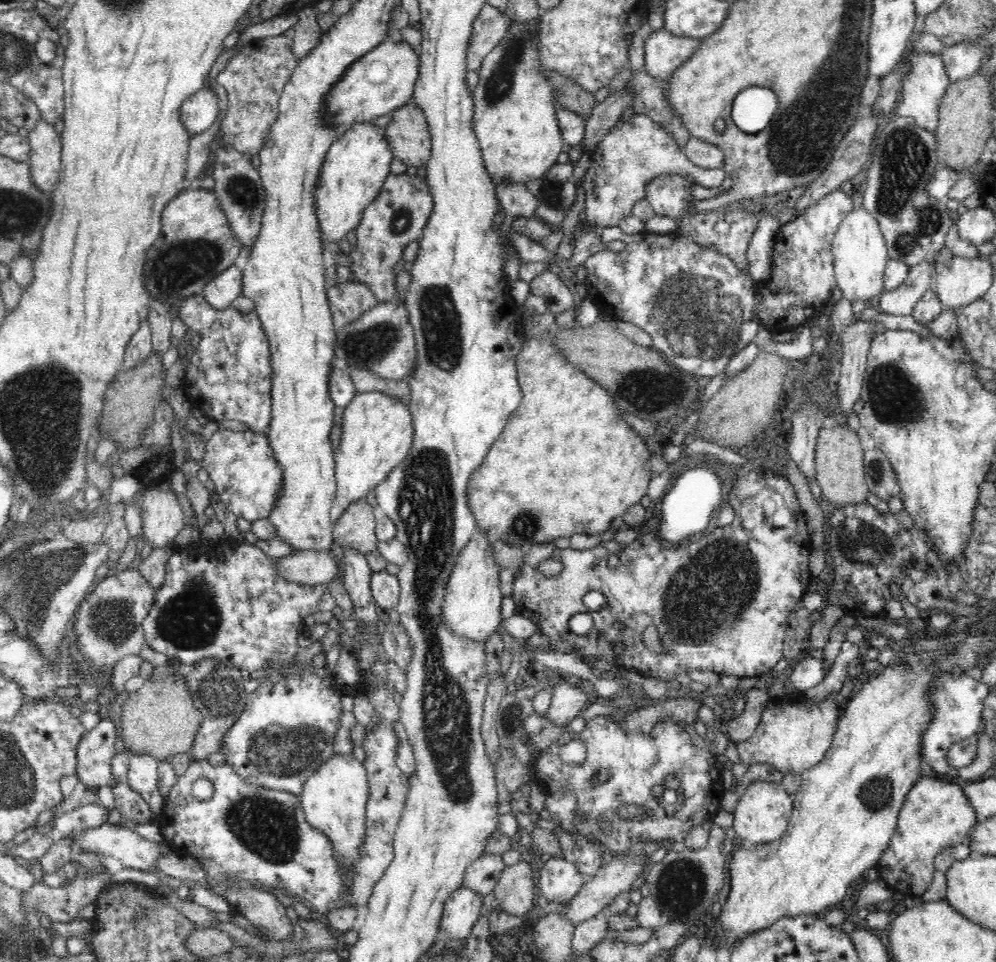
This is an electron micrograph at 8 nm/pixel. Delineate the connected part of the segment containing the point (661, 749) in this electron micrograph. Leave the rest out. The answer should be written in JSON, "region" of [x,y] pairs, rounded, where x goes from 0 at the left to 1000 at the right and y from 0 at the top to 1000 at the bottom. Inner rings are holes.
{"region":[[[598,743],[587,751],[586,757],[580,764],[575,764],[580,770],[584,770],[588,775],[588,788],[584,794],[570,794],[562,786],[562,779],[567,774],[570,767],[569,763],[564,763],[562,769],[559,769],[548,780],[542,781],[538,786],[538,792],[529,794],[533,805],[535,805],[536,814],[540,815],[549,828],[559,826],[560,823],[576,824],[578,826],[578,844],[587,846],[587,856],[584,849],[579,849],[575,853],[576,864],[582,868],[592,871],[592,874],[600,877],[603,881],[610,881],[615,889],[626,890],[633,888],[634,879],[641,874],[653,873],[663,875],[666,872],[673,872],[677,875],[685,875],[696,861],[703,859],[707,853],[715,853],[723,841],[723,832],[728,824],[725,818],[724,804],[719,796],[719,783],[712,777],[699,777],[693,768],[693,763],[683,754],[675,749],[662,749],[657,756],[654,756],[649,763],[641,760],[631,761],[620,754],[620,749],[608,748],[604,743]],[[651,828],[660,831],[665,828],[669,836],[667,843],[669,849],[661,851],[657,848],[648,851],[637,851],[634,853],[624,853],[618,847],[618,840],[622,836],[647,836]],[[602,848],[608,848],[614,853],[615,862],[606,868],[598,852]]]}

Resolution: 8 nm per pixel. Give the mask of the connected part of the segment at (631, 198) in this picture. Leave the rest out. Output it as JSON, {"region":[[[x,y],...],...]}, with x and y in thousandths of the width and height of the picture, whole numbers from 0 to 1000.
{"region":[[[641,117],[635,119],[629,126],[622,123],[592,163],[594,169],[585,183],[584,193],[588,229],[599,238],[620,235],[626,227],[634,222],[635,214],[647,208],[649,191],[659,183],[683,182],[707,195],[721,195],[727,191],[729,184],[725,174],[705,176],[697,172],[675,141],[653,122]]]}

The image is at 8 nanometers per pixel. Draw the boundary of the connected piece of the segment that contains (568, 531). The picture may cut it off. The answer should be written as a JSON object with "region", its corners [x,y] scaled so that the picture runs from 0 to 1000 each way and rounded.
{"region":[[[552,350],[531,352],[517,373],[524,406],[522,422],[514,428],[469,504],[470,529],[478,541],[479,553],[519,570],[524,565],[533,570],[534,565],[544,567],[578,556],[604,557],[613,549],[614,542],[626,538],[631,528],[650,515],[654,497],[647,478],[653,469],[643,452],[622,435],[618,418],[598,396],[568,376]]]}

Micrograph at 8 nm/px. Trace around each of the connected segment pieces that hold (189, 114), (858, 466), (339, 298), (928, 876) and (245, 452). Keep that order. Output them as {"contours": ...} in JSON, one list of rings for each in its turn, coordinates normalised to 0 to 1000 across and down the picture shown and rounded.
{"contours":[[[[209,90],[201,93],[183,106],[181,126],[190,141],[202,139],[215,129],[219,121],[219,110],[219,102]]],[[[830,441],[822,447],[817,468],[818,499],[825,510],[824,519],[847,527],[851,524],[862,524],[871,516],[871,504],[868,501],[867,479],[863,455],[853,444]]],[[[359,292],[337,293],[327,300],[327,307],[336,341],[355,335],[357,331],[361,331],[363,324],[382,315],[369,296]]],[[[933,804],[927,805],[910,825],[908,836],[902,844],[900,863],[880,896],[883,913],[890,916],[894,925],[903,927],[908,932],[926,930],[936,917],[940,888],[965,876],[982,852],[965,816],[946,812]]],[[[219,446],[206,459],[200,483],[217,505],[215,512],[219,519],[236,537],[253,544],[271,535],[284,497],[283,485],[275,477],[266,450]]]]}

